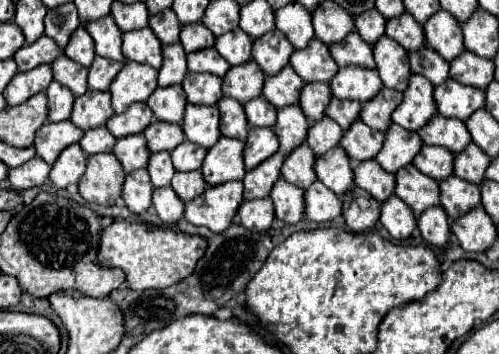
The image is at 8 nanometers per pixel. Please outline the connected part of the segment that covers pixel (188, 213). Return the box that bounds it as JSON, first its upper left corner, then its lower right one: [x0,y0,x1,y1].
[185,181,241,233]

